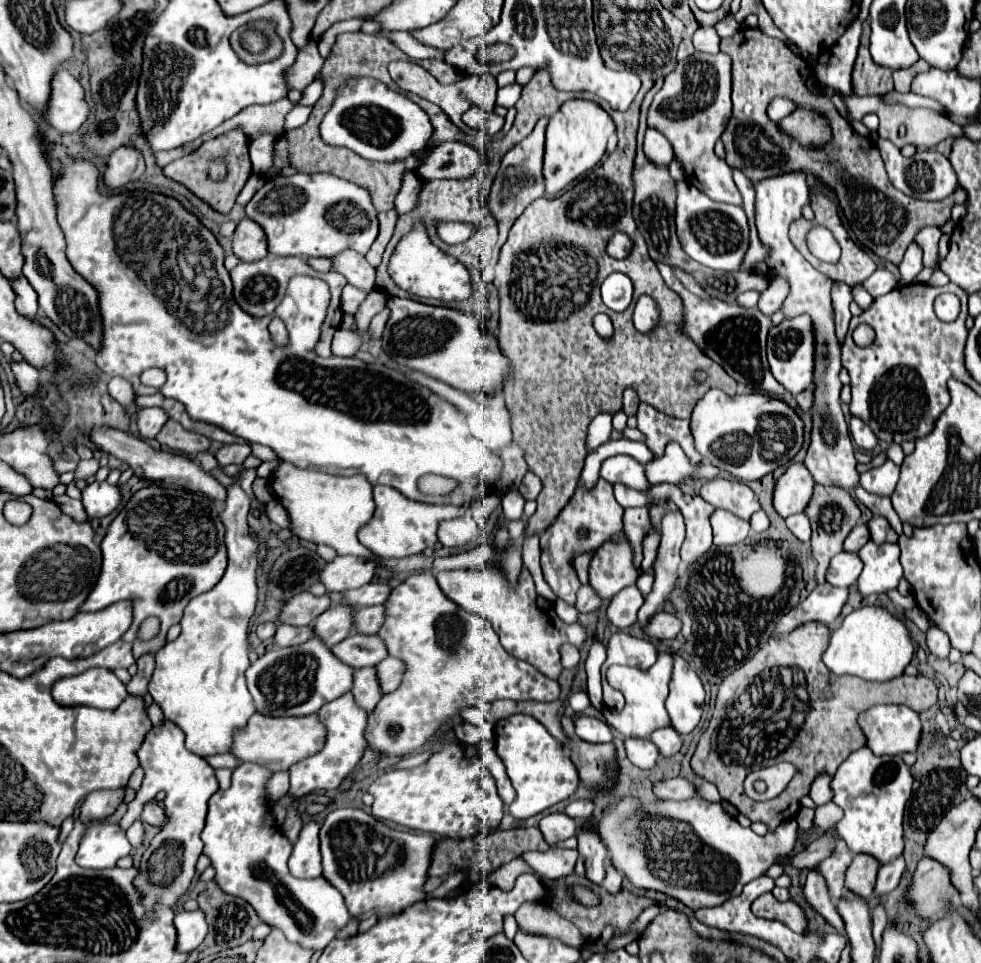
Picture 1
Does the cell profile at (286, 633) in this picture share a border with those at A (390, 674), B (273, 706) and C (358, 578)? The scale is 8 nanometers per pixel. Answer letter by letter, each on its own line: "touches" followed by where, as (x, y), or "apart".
A: apart
B: touches (294, 645)
C: apart

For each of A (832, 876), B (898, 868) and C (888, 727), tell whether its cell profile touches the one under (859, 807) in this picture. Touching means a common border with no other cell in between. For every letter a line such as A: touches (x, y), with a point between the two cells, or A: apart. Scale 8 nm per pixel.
A: touches (846, 844)
B: touches (892, 860)
C: touches (881, 755)

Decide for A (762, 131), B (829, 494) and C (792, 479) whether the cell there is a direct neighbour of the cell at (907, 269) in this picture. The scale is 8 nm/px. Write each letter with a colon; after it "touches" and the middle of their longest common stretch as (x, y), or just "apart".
A: touches (905, 251)
B: apart
C: apart

